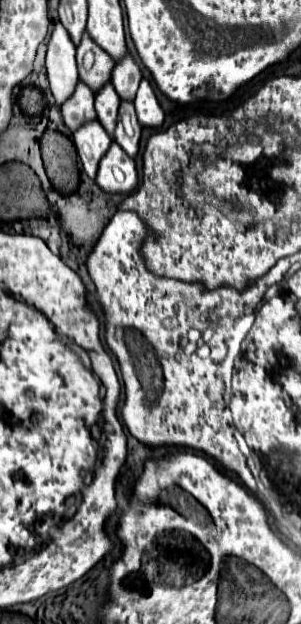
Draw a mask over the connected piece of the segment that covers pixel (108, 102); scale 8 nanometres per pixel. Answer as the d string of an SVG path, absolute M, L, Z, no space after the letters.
M107 84L95 96L95 110L99 114L99 122L107 130L107 134L111 136L111 140L115 140L115 124L117 124L119 104L121 104L121 100L117 98L117 92L113 90L111 84Z

